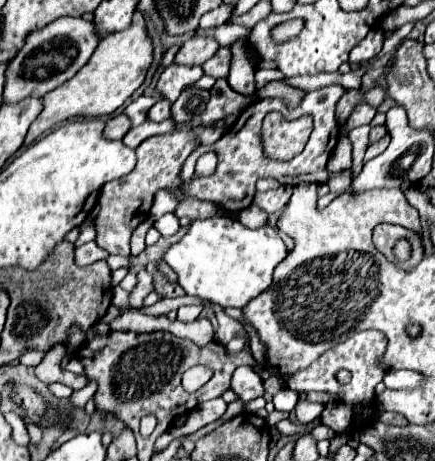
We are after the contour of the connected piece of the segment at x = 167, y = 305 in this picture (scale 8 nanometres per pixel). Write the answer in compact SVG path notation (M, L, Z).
M184 295L177 298L164 298L152 306L144 306L139 309L140 312L148 315L162 315L167 314L169 311L177 310L182 305L199 305L209 308L208 302L195 296Z

